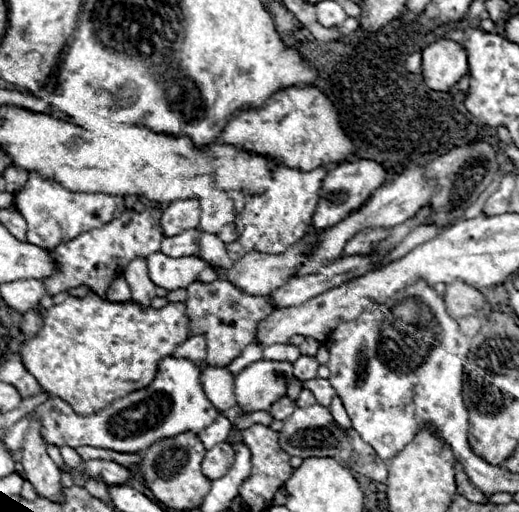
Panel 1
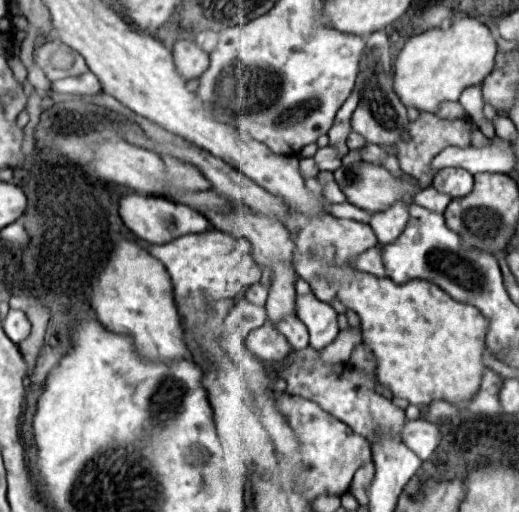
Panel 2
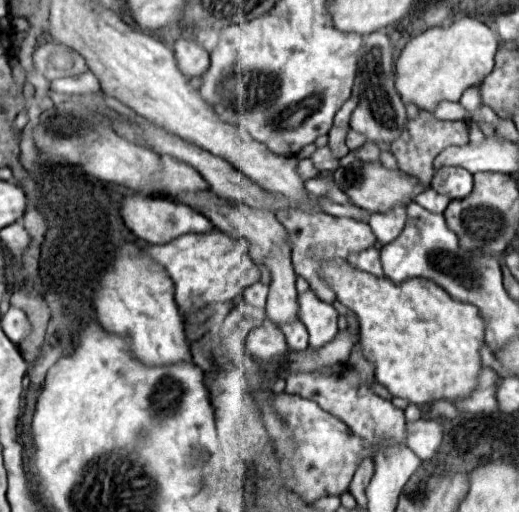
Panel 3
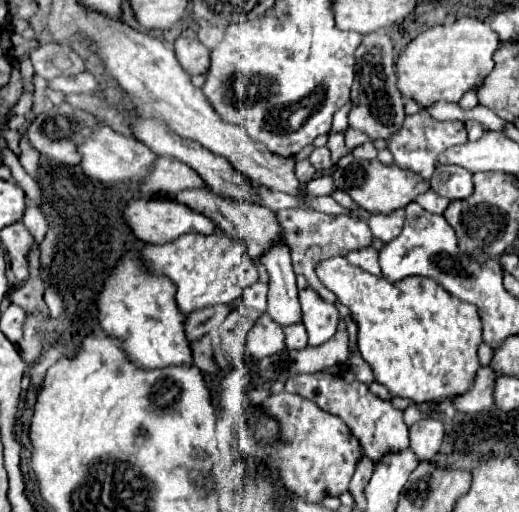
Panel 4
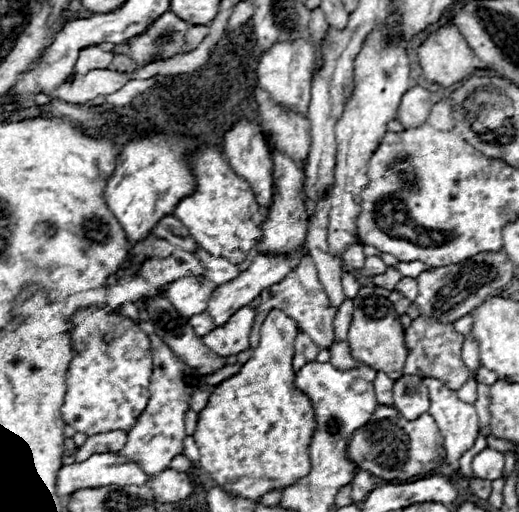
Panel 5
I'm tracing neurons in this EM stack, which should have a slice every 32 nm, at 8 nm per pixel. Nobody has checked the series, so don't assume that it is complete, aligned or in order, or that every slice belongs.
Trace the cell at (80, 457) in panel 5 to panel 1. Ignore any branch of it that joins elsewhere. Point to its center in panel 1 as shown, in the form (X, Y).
(10, 218)

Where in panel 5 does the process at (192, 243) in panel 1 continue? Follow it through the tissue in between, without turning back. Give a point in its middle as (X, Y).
(200, 324)

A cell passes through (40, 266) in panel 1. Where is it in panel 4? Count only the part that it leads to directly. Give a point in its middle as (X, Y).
(384, 490)

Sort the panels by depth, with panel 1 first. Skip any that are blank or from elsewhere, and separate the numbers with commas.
1, 2, 3, 4, 5

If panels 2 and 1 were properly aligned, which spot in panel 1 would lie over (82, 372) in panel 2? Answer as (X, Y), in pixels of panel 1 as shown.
(257, 44)

